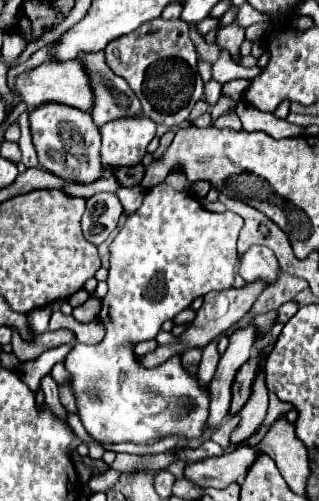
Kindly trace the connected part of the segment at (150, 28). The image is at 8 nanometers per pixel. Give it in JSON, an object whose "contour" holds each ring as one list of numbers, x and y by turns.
{"contour":[[156,18,142,24,134,32,108,44,106,64,114,74,122,76,142,104,144,116,152,118,156,124,178,126,188,120,190,110,202,98,202,78,196,68,196,50,188,38,188,24,182,20]]}

